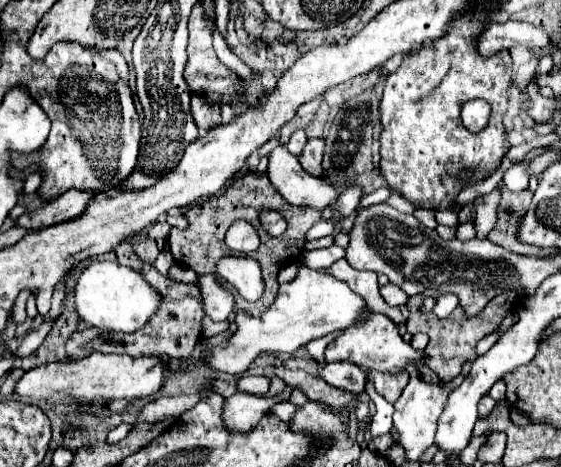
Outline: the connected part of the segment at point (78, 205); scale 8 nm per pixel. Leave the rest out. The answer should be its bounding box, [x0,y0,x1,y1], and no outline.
[16,189,96,229]

